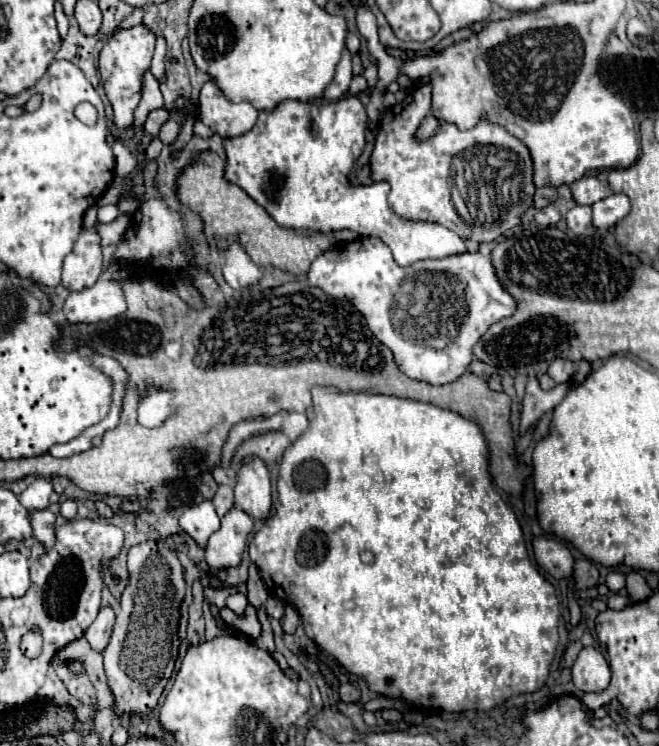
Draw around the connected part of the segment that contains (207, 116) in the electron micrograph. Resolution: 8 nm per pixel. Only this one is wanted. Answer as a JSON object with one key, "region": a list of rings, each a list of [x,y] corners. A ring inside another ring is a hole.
{"region":[[[209,80],[203,86],[203,124],[219,136],[241,136],[255,126],[257,110],[249,102],[233,104]]]}

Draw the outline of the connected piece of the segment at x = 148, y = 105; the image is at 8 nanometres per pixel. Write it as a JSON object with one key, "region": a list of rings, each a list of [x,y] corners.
{"region":[[[147,72],[145,82],[143,82],[143,98],[139,102],[139,108],[135,110],[133,128],[141,128],[147,114],[155,108],[161,108],[161,106],[163,106],[163,96],[161,96],[161,90],[159,90],[159,82],[155,80],[155,76],[151,72]]]}

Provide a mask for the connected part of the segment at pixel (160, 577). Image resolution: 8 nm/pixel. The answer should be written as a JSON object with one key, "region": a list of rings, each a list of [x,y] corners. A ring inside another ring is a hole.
{"region":[[[161,540],[141,542],[127,552],[129,584],[115,612],[115,628],[111,642],[103,652],[103,668],[109,690],[115,698],[117,716],[141,716],[147,720],[171,678],[175,658],[179,654],[177,622],[179,604],[185,596],[185,580],[179,558]]]}

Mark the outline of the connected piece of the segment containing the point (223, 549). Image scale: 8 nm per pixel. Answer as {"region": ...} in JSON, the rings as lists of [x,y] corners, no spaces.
{"region":[[[233,508],[221,518],[221,528],[209,538],[205,560],[213,568],[237,568],[247,546],[247,536],[253,530],[253,518],[243,510]]]}

